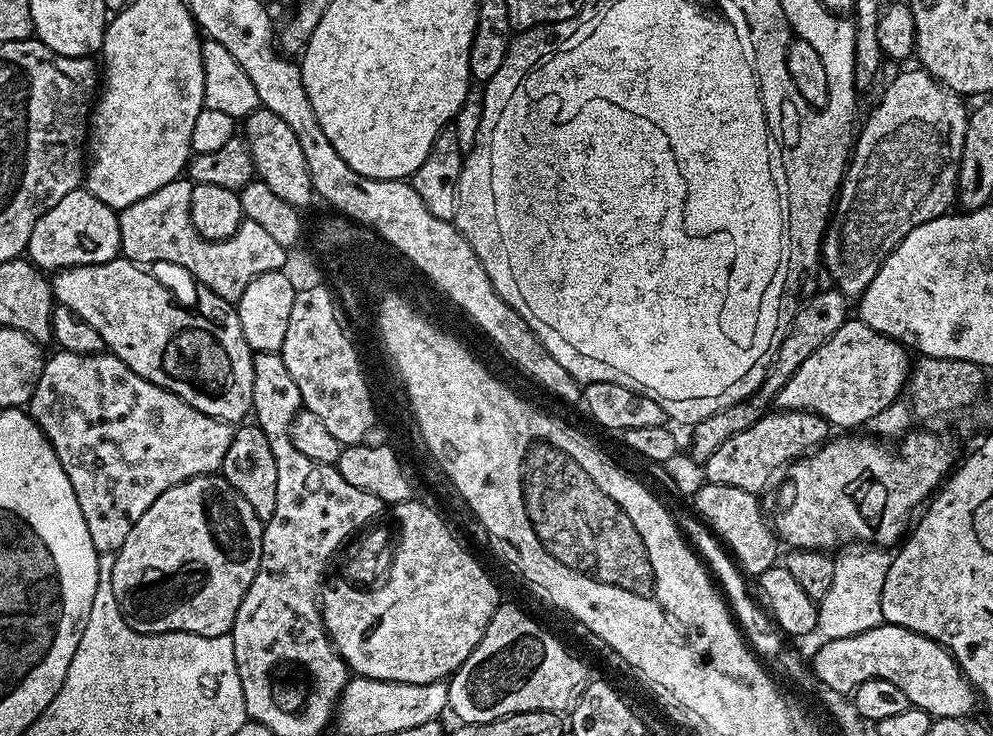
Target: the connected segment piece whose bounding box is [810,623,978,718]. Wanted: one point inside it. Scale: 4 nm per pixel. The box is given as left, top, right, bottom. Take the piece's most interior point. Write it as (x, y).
(927, 673)

